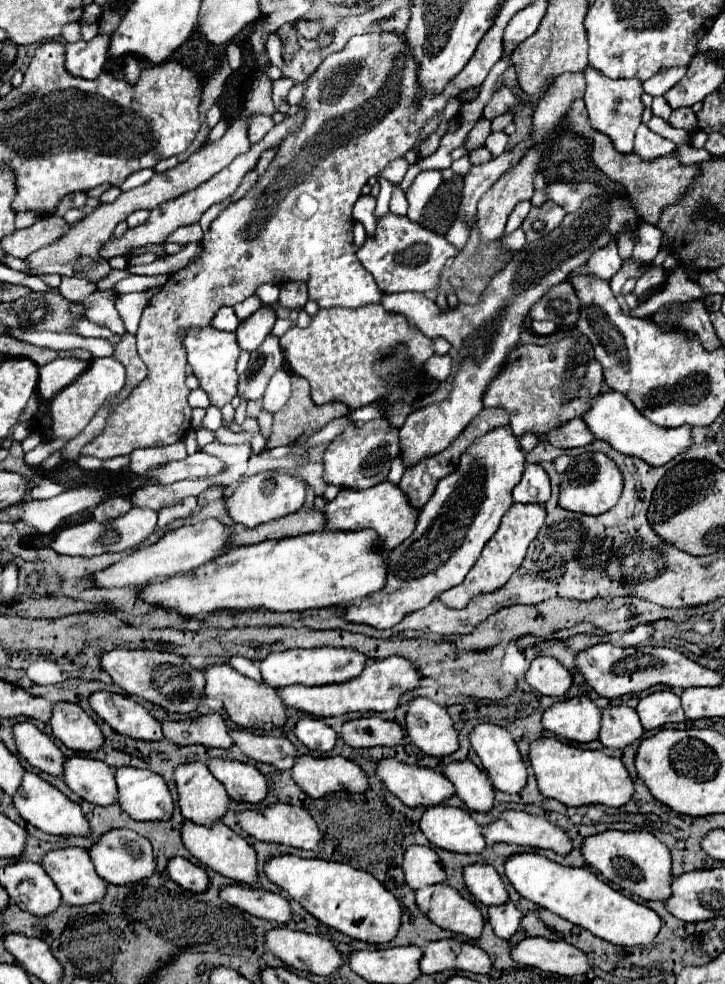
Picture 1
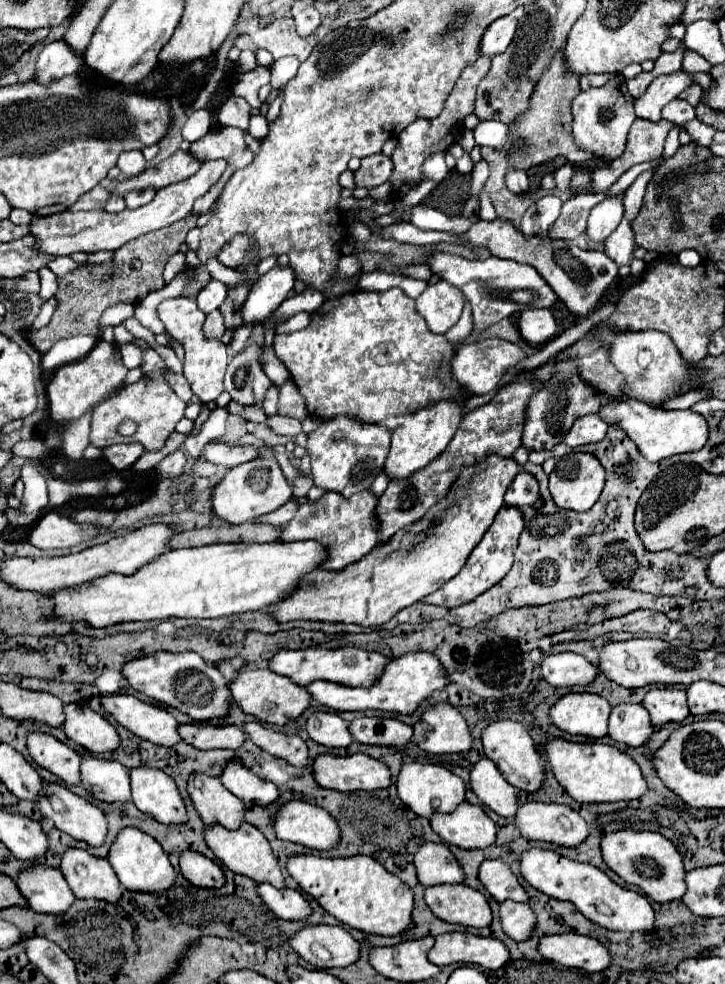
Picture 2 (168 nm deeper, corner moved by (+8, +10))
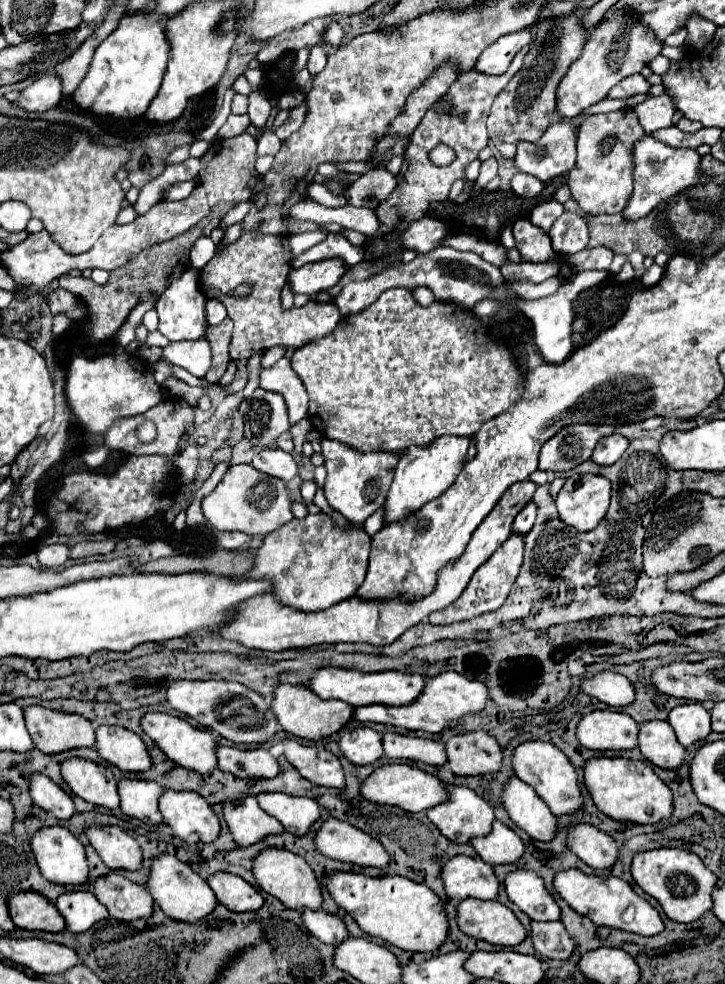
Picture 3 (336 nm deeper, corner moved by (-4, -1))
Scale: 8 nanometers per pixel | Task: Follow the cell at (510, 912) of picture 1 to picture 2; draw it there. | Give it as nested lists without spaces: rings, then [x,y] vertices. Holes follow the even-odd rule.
[[[499,903],[499,921],[501,929],[515,941],[525,941],[535,927],[535,915],[527,903]]]

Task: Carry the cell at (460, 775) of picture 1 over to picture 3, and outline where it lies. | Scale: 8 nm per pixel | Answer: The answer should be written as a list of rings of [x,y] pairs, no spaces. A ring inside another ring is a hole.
[[[513,776],[503,790],[503,806],[511,820],[533,840],[553,840],[557,832],[557,816],[551,814],[549,806],[545,806],[545,802],[535,794],[533,788],[529,788],[529,784]]]

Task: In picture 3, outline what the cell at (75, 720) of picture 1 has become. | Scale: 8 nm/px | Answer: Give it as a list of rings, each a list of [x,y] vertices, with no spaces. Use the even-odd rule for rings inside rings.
[[[99,726],[95,748],[109,764],[125,772],[145,772],[153,764],[145,742],[121,726]]]

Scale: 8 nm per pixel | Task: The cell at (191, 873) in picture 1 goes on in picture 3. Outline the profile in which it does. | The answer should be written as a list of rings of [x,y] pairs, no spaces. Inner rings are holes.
[[[217,872],[207,882],[217,894],[217,900],[233,912],[251,912],[263,906],[263,896],[241,876]]]

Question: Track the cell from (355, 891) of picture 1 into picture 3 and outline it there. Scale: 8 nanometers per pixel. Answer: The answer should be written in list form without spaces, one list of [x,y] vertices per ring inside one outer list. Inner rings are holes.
[[[335,872],[327,880],[327,890],[367,934],[397,948],[409,952],[435,952],[449,936],[447,912],[441,898],[431,888],[403,876],[369,878],[355,872]]]

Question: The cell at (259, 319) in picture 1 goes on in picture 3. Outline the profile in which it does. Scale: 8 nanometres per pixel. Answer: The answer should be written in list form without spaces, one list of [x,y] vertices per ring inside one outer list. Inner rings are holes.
[[[325,258],[313,264],[305,264],[297,270],[291,270],[289,280],[295,294],[317,294],[321,290],[329,290],[335,286],[345,274],[343,258]]]

